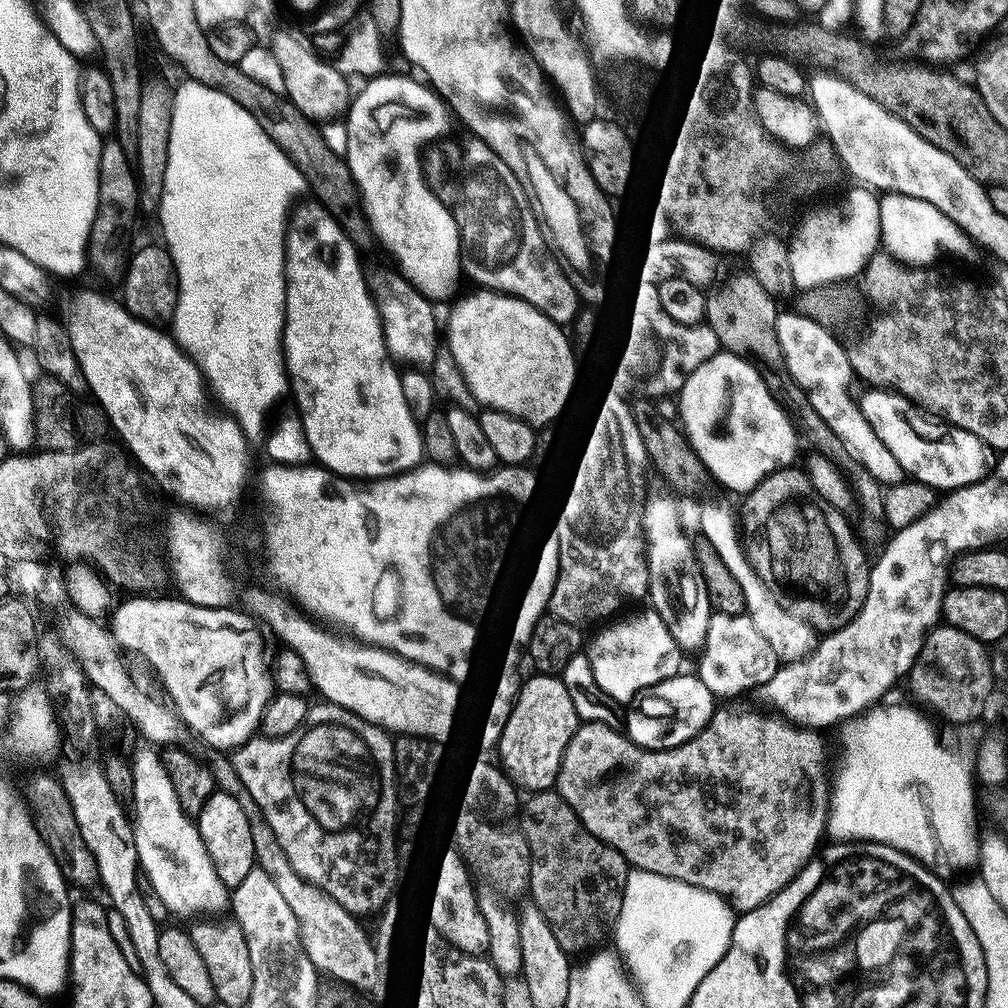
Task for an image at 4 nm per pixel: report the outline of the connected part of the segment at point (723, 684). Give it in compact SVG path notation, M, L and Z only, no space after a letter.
M748 614L717 615L708 625L708 634L700 657L700 680L706 686L706 690L718 698L740 696L743 692L755 693L763 684L770 682L782 667L780 657L768 641L767 631Z

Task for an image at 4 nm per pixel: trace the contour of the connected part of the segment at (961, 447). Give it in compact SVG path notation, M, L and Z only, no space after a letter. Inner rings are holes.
M868 390L864 398L861 397L859 405L861 411L870 419L873 430L915 483L925 484L937 490L951 490L989 479L988 471L992 468L993 449L989 448L986 442L982 442L982 438L970 434L970 430L962 430L958 426L947 424L945 420L933 418L924 409L910 403L905 396L891 390Z

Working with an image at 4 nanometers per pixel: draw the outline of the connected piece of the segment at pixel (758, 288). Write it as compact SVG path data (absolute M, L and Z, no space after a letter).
M751 274L734 277L727 290L718 293L716 301L713 299L710 304L712 318L714 314L714 331L720 340L721 349L725 353L759 362L765 369L780 368L784 356L779 346L778 334L775 333L778 315L776 304L777 301Z

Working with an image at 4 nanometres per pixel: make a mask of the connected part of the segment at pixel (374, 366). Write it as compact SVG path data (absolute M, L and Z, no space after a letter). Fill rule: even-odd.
M318 202L312 204L297 203L291 209L284 230L284 367L288 373L290 396L296 399L295 411L298 413L302 426L306 430L306 438L310 442L315 463L321 468L328 468L337 476L346 476L353 480L381 480L384 476L397 476L399 472L407 472L421 463L424 456L424 443L420 437L420 424L410 420L411 411L403 400L401 373L391 368L387 349L383 343L383 329L379 324L379 316L375 304L371 300L367 281L358 268L356 252L353 244L341 230L340 224Z

